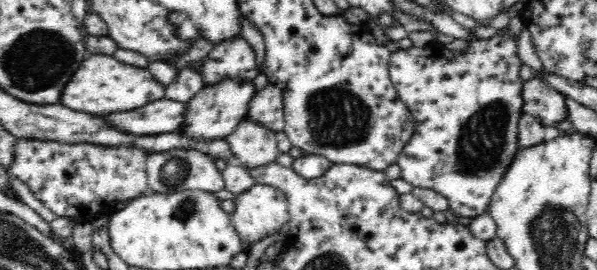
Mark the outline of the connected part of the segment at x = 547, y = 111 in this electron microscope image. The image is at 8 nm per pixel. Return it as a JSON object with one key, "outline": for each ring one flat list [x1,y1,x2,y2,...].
{"outline":[[536,76,523,82,523,112,535,116,545,127,560,124,569,114,564,95]]}

